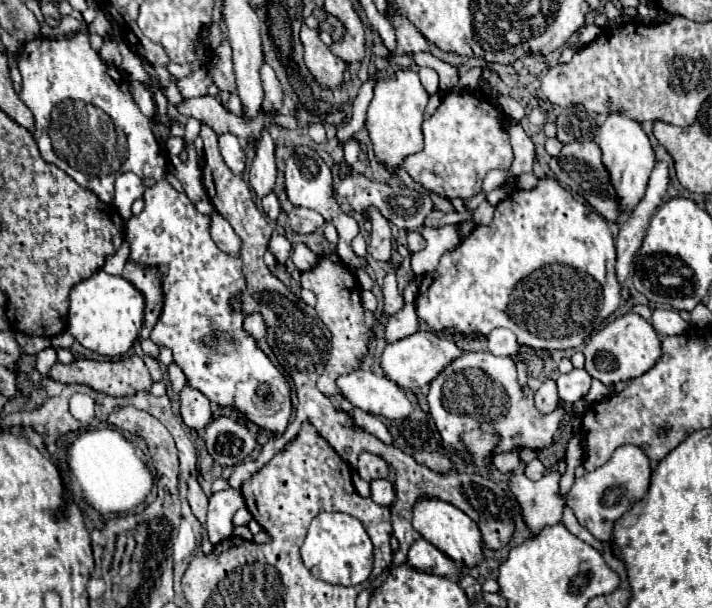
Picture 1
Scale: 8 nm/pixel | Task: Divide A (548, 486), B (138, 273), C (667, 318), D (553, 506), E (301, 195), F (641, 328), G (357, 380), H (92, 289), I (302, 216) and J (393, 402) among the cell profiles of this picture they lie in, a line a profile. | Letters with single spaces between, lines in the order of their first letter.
A D
B
C
E
F
G J
H
I

